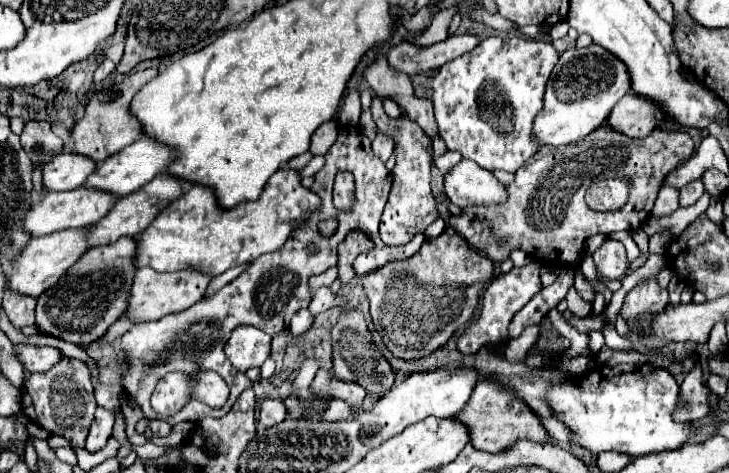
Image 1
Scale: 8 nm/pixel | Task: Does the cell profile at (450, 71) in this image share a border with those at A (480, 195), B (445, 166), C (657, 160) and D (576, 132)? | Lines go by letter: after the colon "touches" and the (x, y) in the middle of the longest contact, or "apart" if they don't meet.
A: touches (478, 164)
B: touches (457, 151)
C: touches (527, 159)
D: touches (543, 102)

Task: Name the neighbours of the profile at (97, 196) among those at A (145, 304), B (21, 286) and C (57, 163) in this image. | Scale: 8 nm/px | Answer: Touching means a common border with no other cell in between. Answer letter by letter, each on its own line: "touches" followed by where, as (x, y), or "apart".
A: apart
B: touches (60, 230)
C: touches (64, 190)

